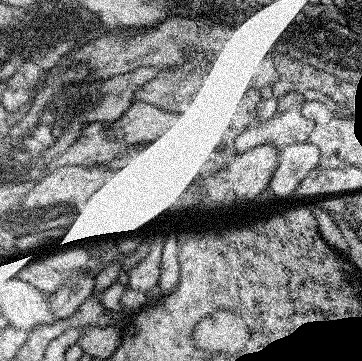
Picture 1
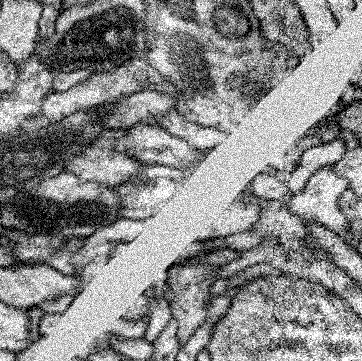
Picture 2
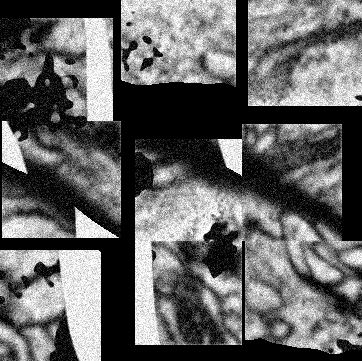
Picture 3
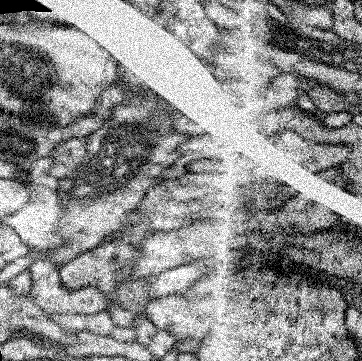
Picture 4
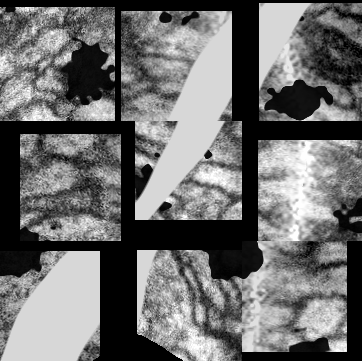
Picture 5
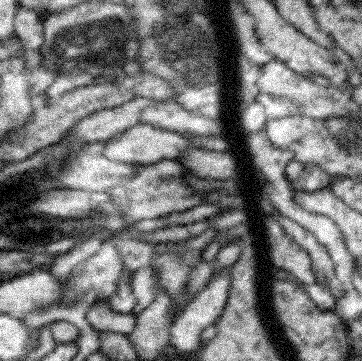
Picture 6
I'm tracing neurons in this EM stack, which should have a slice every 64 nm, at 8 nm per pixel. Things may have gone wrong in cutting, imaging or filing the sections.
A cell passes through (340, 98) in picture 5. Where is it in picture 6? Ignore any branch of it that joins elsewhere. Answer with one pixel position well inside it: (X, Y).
(63, 84)

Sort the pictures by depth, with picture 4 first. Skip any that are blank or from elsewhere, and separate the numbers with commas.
4, 3, 1, 5, 2, 6

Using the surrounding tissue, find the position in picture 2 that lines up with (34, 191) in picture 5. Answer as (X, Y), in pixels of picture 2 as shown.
(332, 258)

